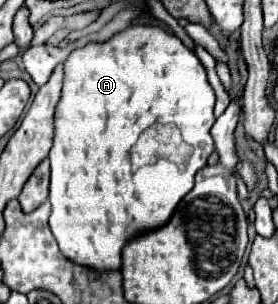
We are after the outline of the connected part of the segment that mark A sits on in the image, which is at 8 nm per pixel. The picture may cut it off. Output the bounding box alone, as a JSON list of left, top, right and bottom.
[50,26,214,272]

